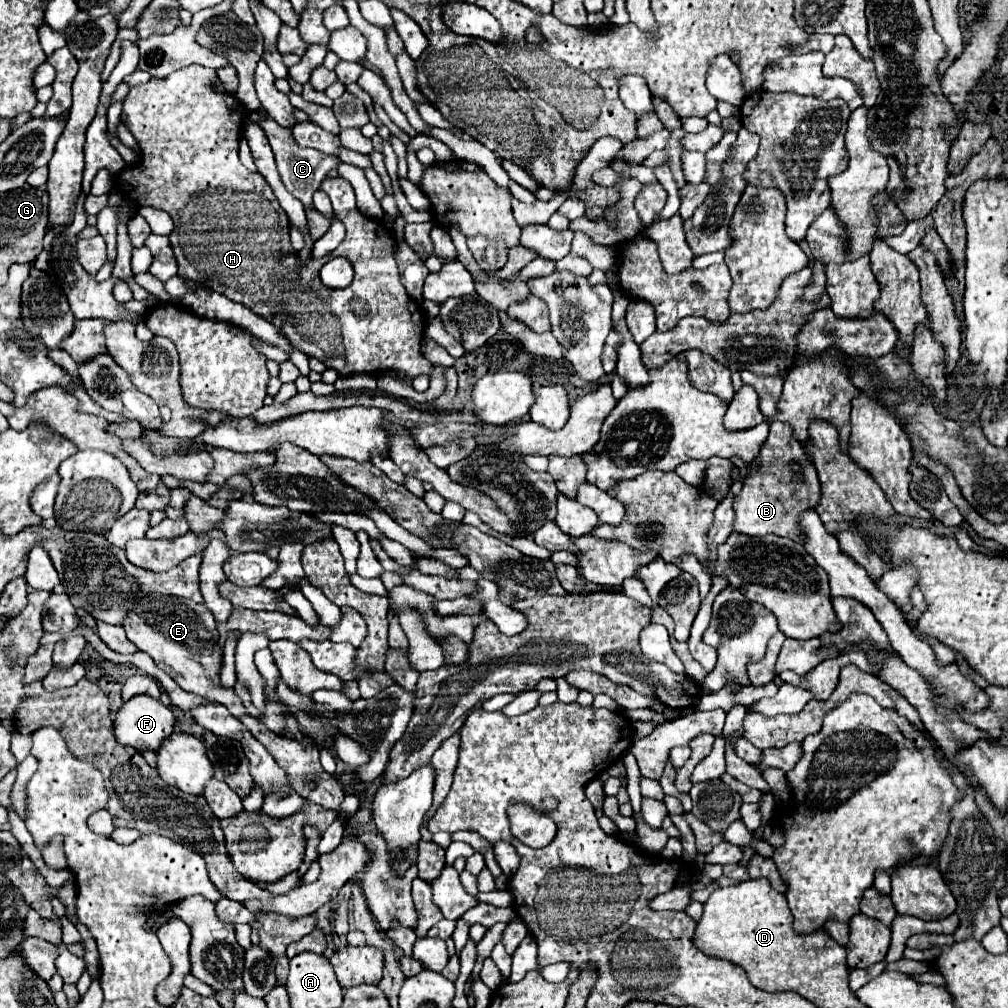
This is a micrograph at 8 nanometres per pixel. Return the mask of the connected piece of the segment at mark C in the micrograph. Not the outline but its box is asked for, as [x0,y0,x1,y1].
[247,113,341,207]

